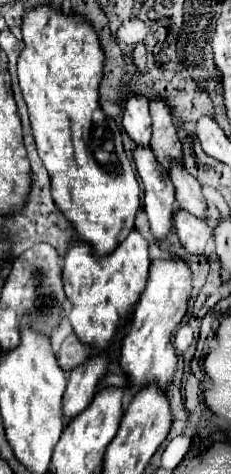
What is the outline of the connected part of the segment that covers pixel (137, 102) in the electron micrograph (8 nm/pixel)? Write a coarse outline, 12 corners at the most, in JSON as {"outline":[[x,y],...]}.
{"outline":[[130,95],[124,105],[124,131],[150,147],[152,121],[148,101]]}

